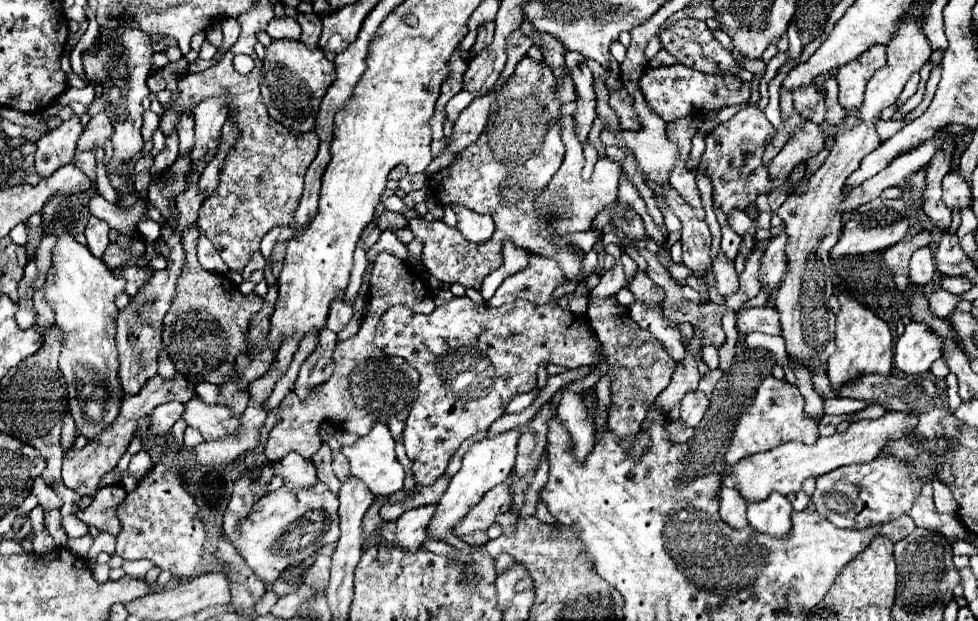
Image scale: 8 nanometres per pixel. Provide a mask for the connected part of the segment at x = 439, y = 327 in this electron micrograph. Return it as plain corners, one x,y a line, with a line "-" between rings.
468,296
452,298
434,308
428,316
414,314
406,306
392,306
384,312
376,326
376,346
388,356
404,358
420,374
418,400
414,402
404,428
406,456
412,460
414,480
420,486
434,484
444,474
458,446
466,438
488,430
490,424
504,414
506,404
514,396
534,390
540,364
558,364
570,370
584,364
592,366
596,362
606,362
608,356
588,324
588,318
576,316
556,302
534,304
518,300
512,304
502,304
500,308
490,308
486,304
474,304

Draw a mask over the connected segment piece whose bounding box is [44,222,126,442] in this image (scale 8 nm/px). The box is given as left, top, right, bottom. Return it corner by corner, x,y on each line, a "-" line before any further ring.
56,222
46,234
54,234
58,238
52,260
54,260
54,276
56,284
46,284
44,300
56,312
56,326
64,332
64,350
60,354
60,370
64,374
68,394
70,394
70,414
76,424
76,434
86,436
92,442
104,428
108,428
118,412
120,412
120,376
118,376
118,350
116,350
116,316
118,308
114,304
116,296
124,292
124,278
114,276
112,270
106,268
100,258
94,258
90,250
74,240
74,236
64,228
62,222

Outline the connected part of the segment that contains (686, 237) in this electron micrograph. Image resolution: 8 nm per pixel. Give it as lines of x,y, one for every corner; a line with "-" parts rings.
648,180
648,186
664,196
668,208
682,222
682,262
692,270
694,278
708,282
706,276
708,276
708,270
712,266
712,260
710,260
712,236
710,236
708,224
700,222
694,216
690,206
686,206
686,202
680,198
680,194
672,186
662,188
652,180

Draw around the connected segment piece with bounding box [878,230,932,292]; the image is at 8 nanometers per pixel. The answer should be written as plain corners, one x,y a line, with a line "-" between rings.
922,230
916,236
912,236
910,240
898,242
898,244
888,246
888,248
882,248
878,252
880,260
892,272
896,290
904,292
906,286
910,286
910,280
908,280
908,262
910,262
910,256
912,256
914,250
918,250
922,246
928,246
928,244
932,244
932,236
930,236
930,232

